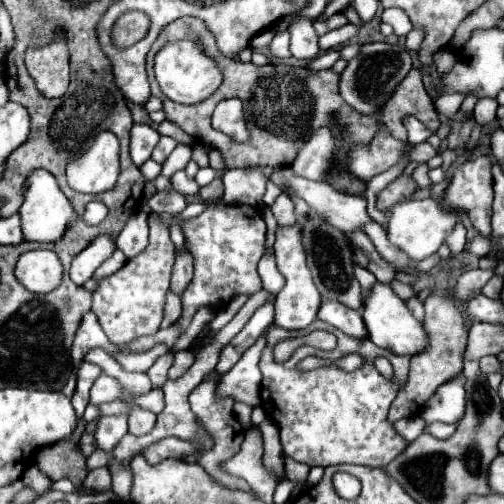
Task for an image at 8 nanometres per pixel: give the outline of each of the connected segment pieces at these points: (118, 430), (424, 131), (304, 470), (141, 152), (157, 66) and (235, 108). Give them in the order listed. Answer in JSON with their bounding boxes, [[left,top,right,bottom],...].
[[97,416,127,452],[403,116,433,144],[285,456,309,482],[131,124,159,166],[154,42,223,104],[213,98,249,142]]

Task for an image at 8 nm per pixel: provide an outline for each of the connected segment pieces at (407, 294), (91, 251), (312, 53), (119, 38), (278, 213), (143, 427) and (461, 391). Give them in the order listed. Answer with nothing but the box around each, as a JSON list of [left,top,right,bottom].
[[390,280,416,301],[69,234,115,286],[289,16,319,60],[113,12,151,50],[271,194,297,226],[123,400,155,436],[423,376,465,424]]

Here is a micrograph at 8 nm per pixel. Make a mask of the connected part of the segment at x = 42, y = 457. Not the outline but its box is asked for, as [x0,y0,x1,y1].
[37,440,87,486]

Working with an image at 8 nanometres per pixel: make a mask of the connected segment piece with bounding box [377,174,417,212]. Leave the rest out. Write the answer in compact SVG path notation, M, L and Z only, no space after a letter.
M401 174L395 182L391 182L377 198L377 208L381 212L389 212L397 202L407 200L413 192L417 190L417 184L413 182L413 178Z

